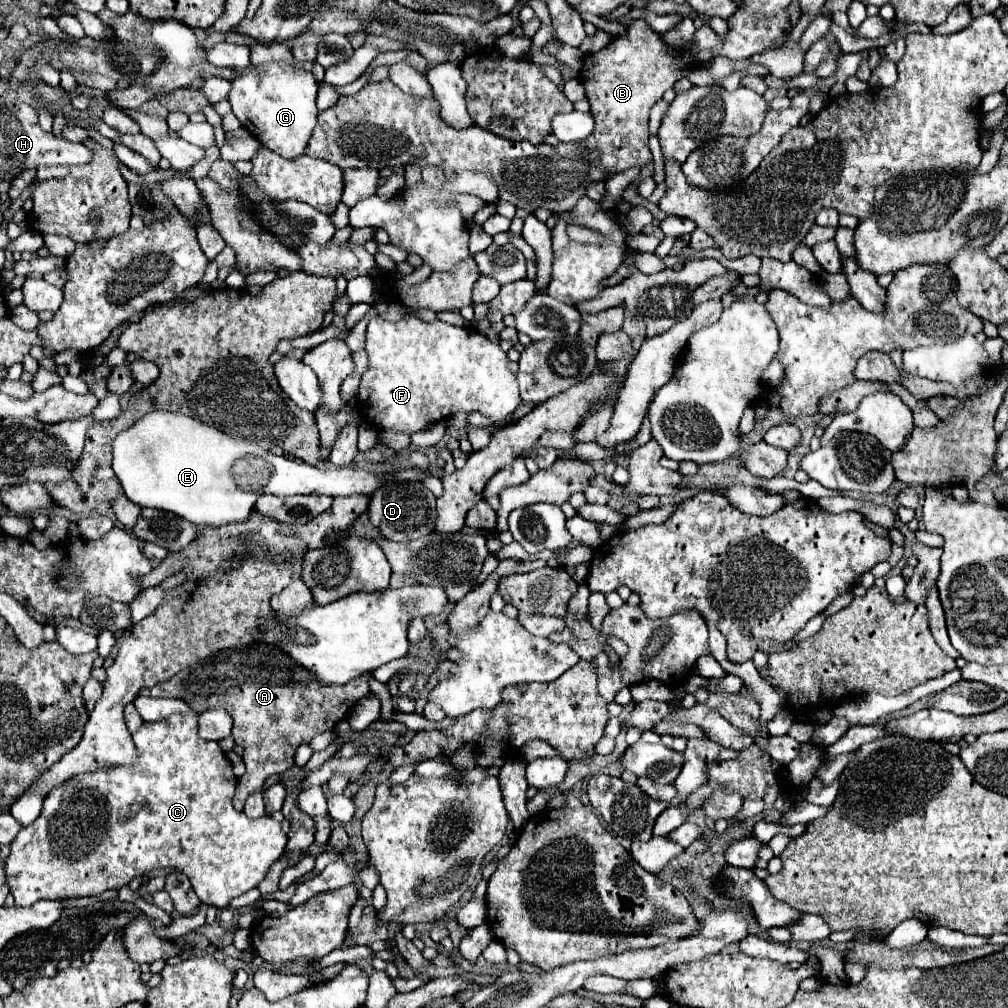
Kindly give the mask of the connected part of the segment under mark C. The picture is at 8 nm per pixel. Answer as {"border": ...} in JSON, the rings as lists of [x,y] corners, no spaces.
{"border":[[[172,714],[166,720],[144,722],[142,728],[136,734],[132,734],[132,740],[134,740],[136,750],[138,750],[138,756],[136,756],[132,766],[100,768],[100,770],[78,774],[78,776],[70,778],[68,782],[64,782],[62,786],[54,788],[46,796],[42,814],[36,818],[36,822],[32,822],[30,826],[26,826],[26,828],[22,828],[18,832],[18,836],[12,842],[10,856],[6,858],[6,876],[8,876],[6,882],[10,886],[10,892],[12,892],[14,900],[16,900],[16,906],[32,906],[38,900],[58,900],[58,898],[66,900],[66,898],[96,896],[96,894],[102,894],[106,890],[118,890],[118,888],[126,886],[134,876],[144,876],[152,868],[174,868],[174,870],[180,870],[180,872],[184,872],[188,876],[196,896],[204,904],[210,904],[210,906],[214,906],[218,910],[224,910],[224,908],[228,908],[232,898],[248,892],[250,888],[256,888],[266,878],[270,866],[284,854],[286,844],[288,844],[288,836],[282,830],[280,822],[276,822],[274,818],[268,818],[268,816],[262,816],[258,820],[250,820],[242,812],[234,810],[232,798],[234,798],[234,790],[236,790],[238,778],[234,776],[232,764],[226,758],[226,754],[220,750],[220,746],[216,742],[206,742],[206,740],[202,740],[198,736],[198,716]]]}

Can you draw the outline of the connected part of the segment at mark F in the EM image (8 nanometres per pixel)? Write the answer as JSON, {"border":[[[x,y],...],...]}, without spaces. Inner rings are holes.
{"border":[[[374,316],[370,318],[366,330],[366,352],[368,370],[362,374],[358,406],[366,416],[364,420],[378,426],[380,432],[394,430],[412,434],[426,428],[428,424],[442,422],[460,410],[476,410],[494,422],[506,422],[522,402],[518,392],[518,380],[516,374],[510,370],[510,360],[506,352],[472,328],[458,328],[440,320],[428,324],[414,316],[404,316],[398,322],[388,322],[380,316]]]}

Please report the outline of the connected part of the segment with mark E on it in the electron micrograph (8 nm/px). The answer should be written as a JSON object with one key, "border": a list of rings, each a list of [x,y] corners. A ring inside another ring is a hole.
{"border":[[[154,410],[134,422],[130,428],[120,432],[112,444],[112,468],[118,476],[122,490],[130,502],[136,502],[140,508],[156,508],[164,512],[172,512],[194,526],[224,526],[232,522],[244,522],[254,510],[258,496],[274,494],[274,496],[294,496],[294,494],[324,494],[324,496],[352,496],[366,494],[370,496],[382,482],[382,476],[370,474],[366,470],[354,468],[318,468],[300,460],[292,460],[288,456],[276,456],[270,450],[260,448],[248,440],[232,438],[212,426],[202,424],[196,418]],[[238,460],[238,486],[234,476],[234,466]]]}

